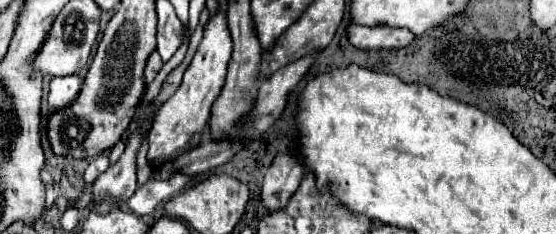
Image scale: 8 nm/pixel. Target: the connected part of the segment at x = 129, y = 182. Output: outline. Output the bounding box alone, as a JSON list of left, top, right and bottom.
[93,132,141,204]

